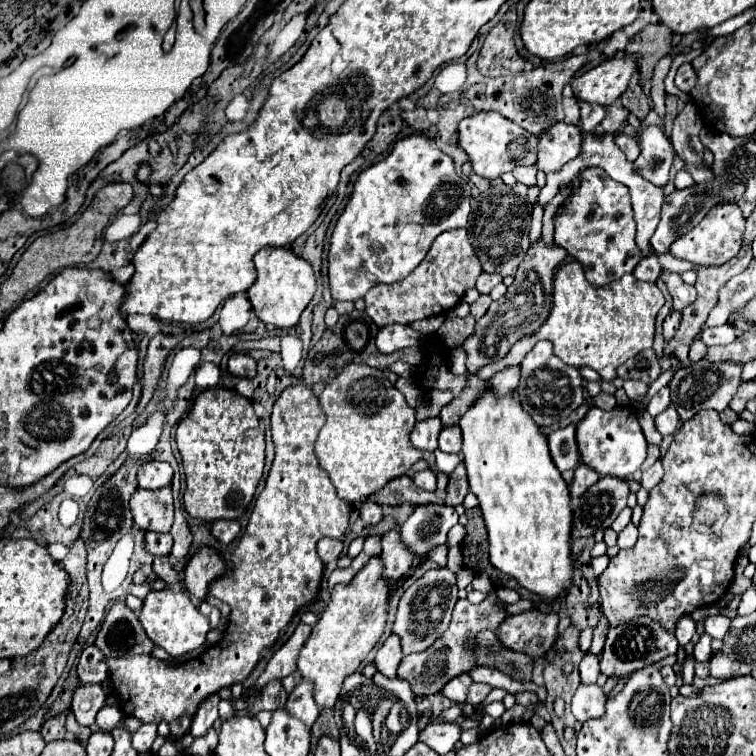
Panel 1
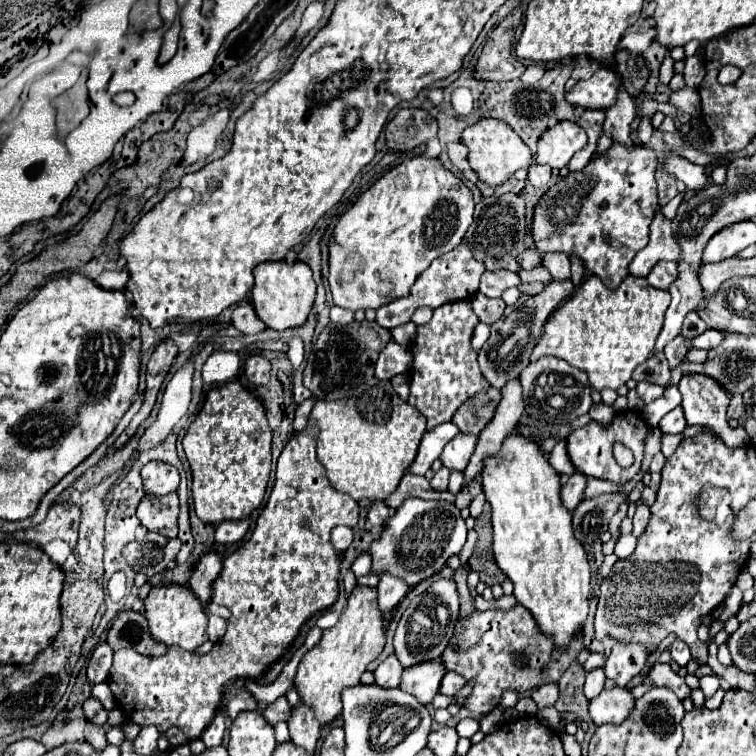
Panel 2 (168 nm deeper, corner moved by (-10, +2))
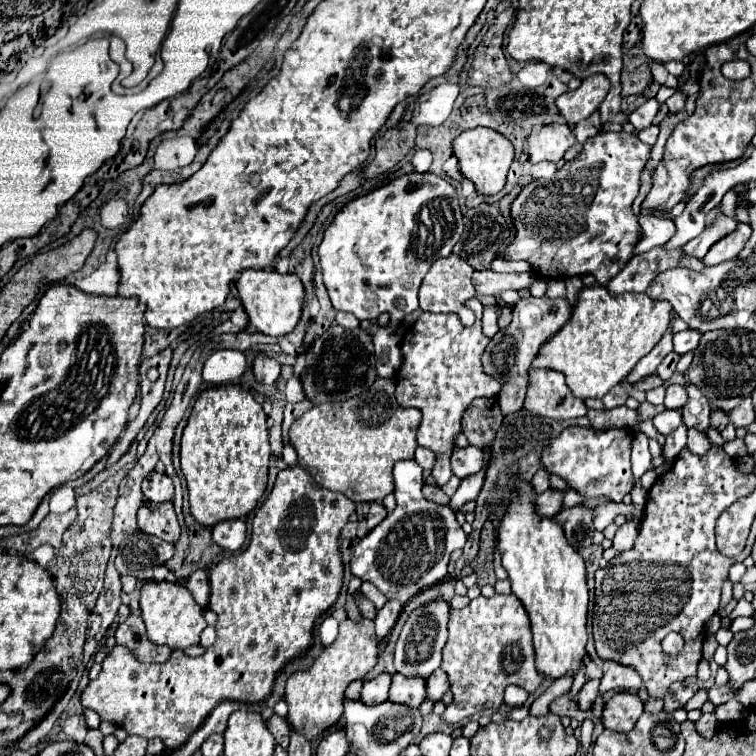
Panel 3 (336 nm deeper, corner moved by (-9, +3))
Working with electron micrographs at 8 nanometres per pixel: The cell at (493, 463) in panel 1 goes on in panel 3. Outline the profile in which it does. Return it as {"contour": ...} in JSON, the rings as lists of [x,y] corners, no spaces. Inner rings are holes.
{"contour":[[[518,480],[514,484],[514,500],[502,520],[498,548],[502,550],[502,566],[508,570],[512,592],[530,616],[536,670],[544,678],[556,680],[566,674],[576,676],[588,654],[586,566],[582,556],[566,542],[562,526],[536,514],[534,496],[530,482]]]}

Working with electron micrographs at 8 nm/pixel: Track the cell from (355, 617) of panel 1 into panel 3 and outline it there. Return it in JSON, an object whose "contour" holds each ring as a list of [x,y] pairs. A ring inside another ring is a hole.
{"contour":[[[362,618],[360,622],[344,620],[340,622],[340,634],[336,642],[318,656],[318,660],[304,672],[296,672],[286,682],[284,700],[288,702],[286,720],[292,730],[300,732],[304,738],[314,740],[326,728],[334,726],[344,714],[344,690],[350,682],[362,680],[376,664],[378,658],[378,638],[374,634],[374,622]]]}

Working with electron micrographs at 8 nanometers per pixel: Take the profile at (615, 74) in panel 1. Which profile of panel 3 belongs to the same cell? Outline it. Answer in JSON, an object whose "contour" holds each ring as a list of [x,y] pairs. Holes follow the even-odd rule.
{"contour":[[[594,74],[582,80],[578,90],[568,90],[556,98],[556,108],[566,122],[578,124],[598,110],[610,90],[610,82],[602,74]]]}

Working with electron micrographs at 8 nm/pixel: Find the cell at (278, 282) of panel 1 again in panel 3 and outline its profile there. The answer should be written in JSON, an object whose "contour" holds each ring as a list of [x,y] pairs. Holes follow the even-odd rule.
{"contour":[[[244,270],[236,280],[238,296],[248,314],[248,322],[262,334],[282,336],[296,328],[302,304],[304,304],[304,286],[294,274],[278,274],[276,270]]]}

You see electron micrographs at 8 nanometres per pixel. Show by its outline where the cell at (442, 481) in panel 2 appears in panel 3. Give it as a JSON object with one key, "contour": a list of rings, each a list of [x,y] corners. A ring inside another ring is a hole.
{"contour":[[[470,298],[466,306],[476,314],[472,326],[464,326],[458,314],[432,314],[422,312],[418,322],[414,322],[402,336],[402,366],[396,374],[396,400],[402,408],[418,408],[422,412],[422,422],[417,430],[419,446],[434,450],[436,464],[432,476],[436,484],[442,486],[450,480],[450,454],[456,448],[456,434],[462,432],[462,414],[470,402],[478,396],[496,398],[502,388],[502,380],[488,376],[482,370],[480,356],[488,346],[490,338],[482,334],[482,304]]]}

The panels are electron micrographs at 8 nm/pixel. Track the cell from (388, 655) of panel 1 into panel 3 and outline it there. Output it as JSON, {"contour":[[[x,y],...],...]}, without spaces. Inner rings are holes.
{"contour":[[[380,674],[374,680],[366,680],[360,692],[360,700],[366,704],[378,704],[388,700],[388,688],[390,688],[390,674]]]}

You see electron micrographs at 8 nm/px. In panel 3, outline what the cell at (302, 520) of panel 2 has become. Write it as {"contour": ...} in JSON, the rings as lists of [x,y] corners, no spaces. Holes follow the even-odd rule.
{"contour":[[[292,466],[292,468],[284,468],[278,478],[276,478],[276,484],[270,492],[270,496],[262,502],[262,506],[256,510],[256,516],[254,516],[254,522],[252,522],[252,540],[250,540],[250,546],[240,554],[240,556],[230,556],[230,558],[224,558],[216,564],[214,570],[210,570],[210,602],[208,602],[208,608],[218,616],[218,622],[216,622],[216,642],[212,644],[212,648],[208,648],[202,656],[198,658],[190,658],[186,656],[182,650],[174,650],[170,660],[164,662],[164,664],[144,664],[144,662],[138,662],[134,660],[132,652],[124,646],[114,646],[114,650],[106,656],[106,660],[102,662],[102,672],[98,674],[96,680],[90,680],[88,686],[84,688],[80,700],[82,700],[82,706],[84,708],[90,708],[94,712],[98,712],[100,720],[106,720],[106,722],[112,722],[120,728],[124,728],[128,734],[136,734],[136,736],[142,736],[142,738],[160,738],[164,742],[164,746],[168,750],[176,750],[180,748],[190,734],[194,734],[202,724],[204,720],[208,718],[208,714],[224,700],[236,700],[236,702],[262,702],[270,696],[272,688],[274,688],[274,680],[276,676],[280,674],[280,670],[294,658],[300,658],[308,652],[308,648],[312,646],[312,630],[314,630],[314,622],[318,620],[318,616],[322,616],[326,610],[330,610],[334,606],[334,602],[338,600],[338,594],[340,594],[340,588],[342,588],[342,574],[344,574],[344,564],[342,564],[342,558],[340,558],[340,550],[338,550],[338,540],[340,540],[340,530],[342,526],[348,522],[350,514],[354,512],[354,502],[348,500],[344,494],[338,494],[338,492],[330,492],[322,486],[318,486],[314,482],[314,478],[310,478],[310,472],[304,470],[302,466]]]}

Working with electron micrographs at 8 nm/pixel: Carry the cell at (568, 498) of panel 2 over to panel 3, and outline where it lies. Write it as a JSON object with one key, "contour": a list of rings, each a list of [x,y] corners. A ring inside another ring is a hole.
{"contour":[[[546,490],[544,494],[538,494],[534,498],[534,504],[538,508],[538,514],[544,518],[552,518],[556,512],[560,512],[562,508],[562,492],[556,490]]]}

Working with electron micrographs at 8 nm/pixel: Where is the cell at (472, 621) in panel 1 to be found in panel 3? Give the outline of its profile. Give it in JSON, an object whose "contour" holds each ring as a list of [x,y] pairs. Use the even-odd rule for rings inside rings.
{"contour":[[[394,674],[388,700],[410,708],[418,708],[426,700],[426,684],[422,678],[406,678],[402,674]]]}

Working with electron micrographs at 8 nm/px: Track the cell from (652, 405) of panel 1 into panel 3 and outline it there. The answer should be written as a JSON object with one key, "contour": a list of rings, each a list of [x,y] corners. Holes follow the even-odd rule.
{"contour":[[[668,386],[664,406],[672,408],[672,410],[680,410],[686,404],[686,398],[688,398],[688,394],[686,394],[684,386]]]}

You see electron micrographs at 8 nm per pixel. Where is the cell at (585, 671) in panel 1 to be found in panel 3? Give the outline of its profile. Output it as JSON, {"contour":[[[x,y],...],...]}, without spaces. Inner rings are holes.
{"contour":[[[588,680],[584,686],[582,686],[582,690],[580,690],[580,694],[578,694],[578,708],[580,710],[588,710],[588,708],[592,708],[592,704],[594,704],[594,700],[596,700],[596,696],[598,696],[598,680]]]}

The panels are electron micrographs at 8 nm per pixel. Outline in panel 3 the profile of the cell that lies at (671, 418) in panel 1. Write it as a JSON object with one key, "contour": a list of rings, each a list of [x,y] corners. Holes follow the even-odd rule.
{"contour":[[[664,410],[662,414],[652,418],[652,424],[662,436],[668,436],[670,432],[674,432],[682,424],[682,416],[678,410]]]}

